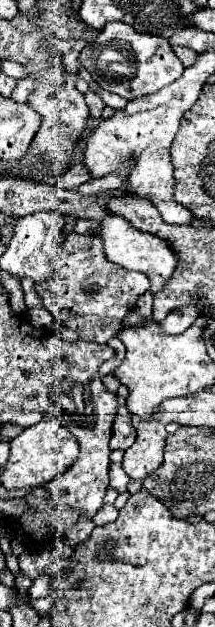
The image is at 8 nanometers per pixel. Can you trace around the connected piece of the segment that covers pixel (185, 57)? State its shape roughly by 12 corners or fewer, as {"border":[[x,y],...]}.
{"border":[[172,47],[184,68],[192,66],[196,52],[187,47]]}

